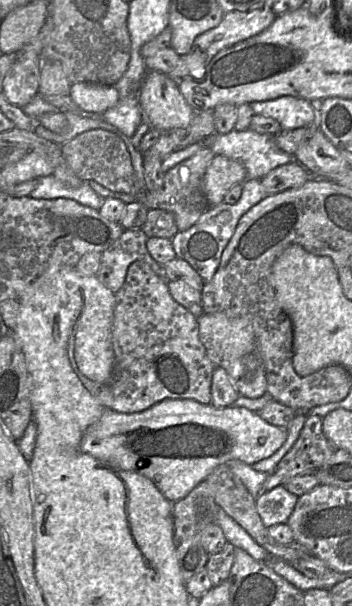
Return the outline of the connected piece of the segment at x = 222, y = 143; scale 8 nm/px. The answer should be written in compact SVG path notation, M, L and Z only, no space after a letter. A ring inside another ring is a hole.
M250 129L215 135L210 148L215 155L241 162L247 170L245 181L260 180L273 169L294 160L294 155L277 146L275 135L259 134Z

